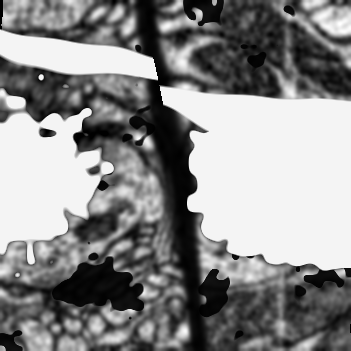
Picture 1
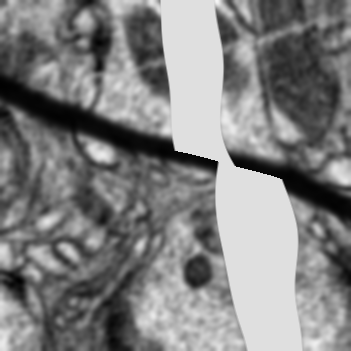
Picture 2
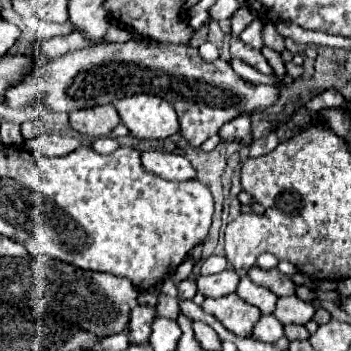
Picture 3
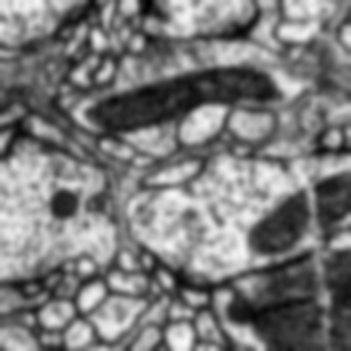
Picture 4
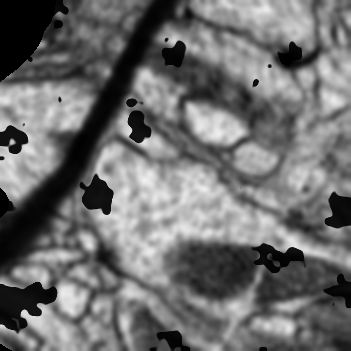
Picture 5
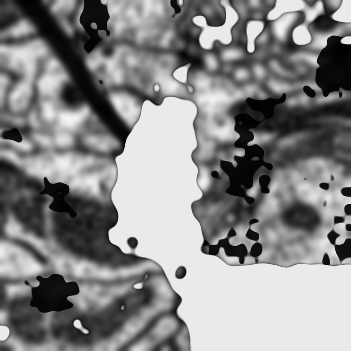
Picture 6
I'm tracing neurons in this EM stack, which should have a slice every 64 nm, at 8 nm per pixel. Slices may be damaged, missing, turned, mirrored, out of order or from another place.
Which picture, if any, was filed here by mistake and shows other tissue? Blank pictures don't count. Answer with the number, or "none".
none

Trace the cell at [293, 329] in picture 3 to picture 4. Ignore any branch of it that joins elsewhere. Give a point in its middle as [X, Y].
[50, 339]

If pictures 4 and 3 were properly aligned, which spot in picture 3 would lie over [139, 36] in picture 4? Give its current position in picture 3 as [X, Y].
[203, 41]

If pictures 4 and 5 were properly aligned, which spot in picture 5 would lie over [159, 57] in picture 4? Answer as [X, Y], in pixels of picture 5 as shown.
[189, 31]

